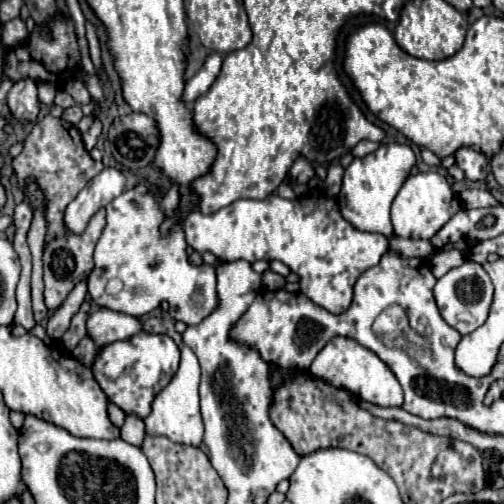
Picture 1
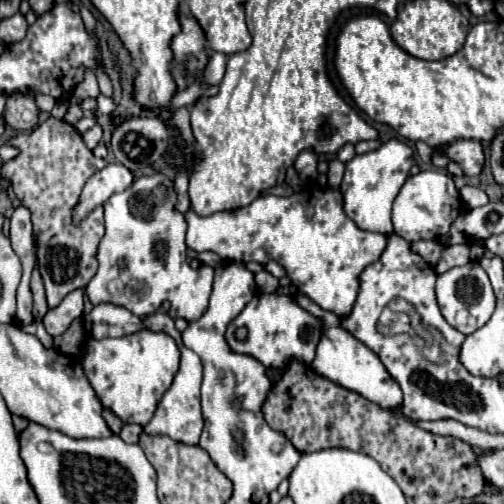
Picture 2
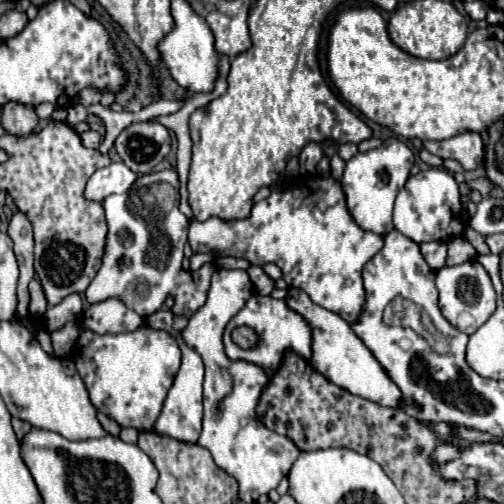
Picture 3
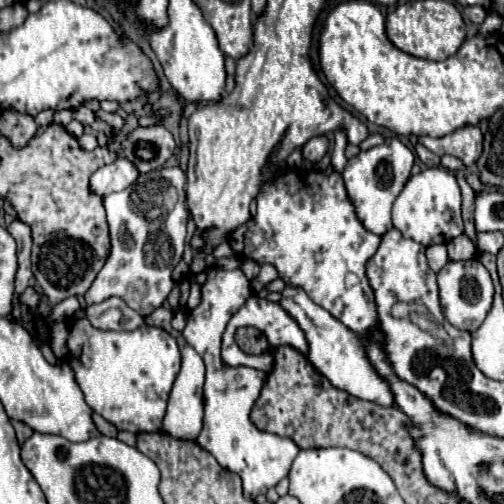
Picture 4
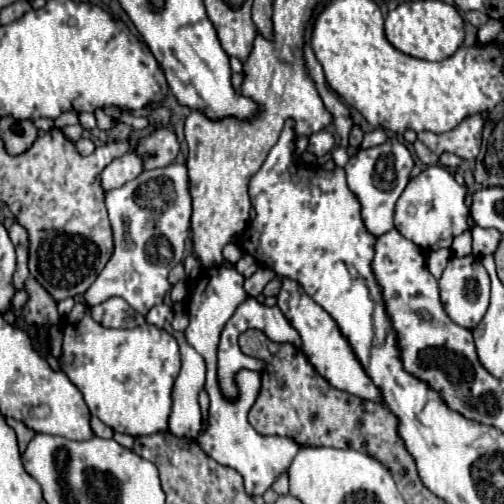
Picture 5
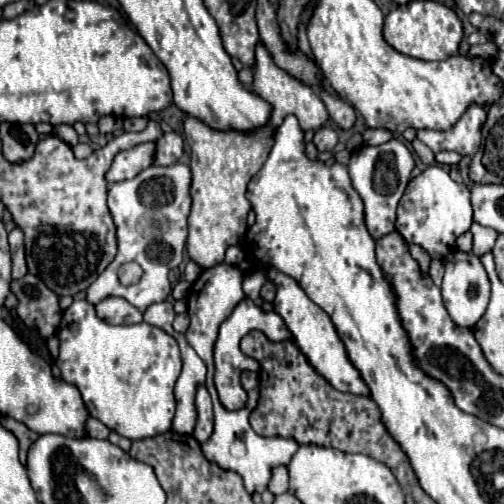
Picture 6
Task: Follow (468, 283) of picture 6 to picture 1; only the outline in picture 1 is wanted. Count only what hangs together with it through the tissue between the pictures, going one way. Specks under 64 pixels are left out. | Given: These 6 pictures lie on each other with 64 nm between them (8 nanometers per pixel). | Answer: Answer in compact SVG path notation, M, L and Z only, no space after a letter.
M466 260L462 266L452 268L434 286L434 298L438 304L440 316L444 318L444 322L448 326L458 330L460 334L470 334L486 322L488 312L490 312L490 304L492 304L492 292L494 292L494 286L492 286L490 276L474 260Z

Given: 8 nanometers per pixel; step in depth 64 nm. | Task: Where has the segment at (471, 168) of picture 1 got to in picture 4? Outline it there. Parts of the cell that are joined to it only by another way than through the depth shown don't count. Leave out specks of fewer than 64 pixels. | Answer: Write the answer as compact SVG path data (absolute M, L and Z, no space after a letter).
M464 126L444 138L428 138L428 136L420 136L418 138L420 144L424 144L430 152L438 154L438 156L456 156L460 158L466 166L472 166L478 156L480 156L480 148L482 148L482 132L478 126Z

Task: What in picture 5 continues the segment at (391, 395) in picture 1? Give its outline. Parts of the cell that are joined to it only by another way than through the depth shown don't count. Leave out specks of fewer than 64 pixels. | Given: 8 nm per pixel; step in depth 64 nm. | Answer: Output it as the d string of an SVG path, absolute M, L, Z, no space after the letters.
M282 280L282 290L278 294L278 308L292 322L292 326L300 332L302 352L308 356L308 360L318 370L318 374L322 374L334 388L338 388L342 392L360 396L364 400L382 402L380 388L376 388L376 384L372 384L370 376L364 372L364 366L360 364L360 360L356 360L356 354L354 354L352 346L348 344L348 338L340 332L334 318L322 306L318 306L300 288L300 284L296 284L294 280Z

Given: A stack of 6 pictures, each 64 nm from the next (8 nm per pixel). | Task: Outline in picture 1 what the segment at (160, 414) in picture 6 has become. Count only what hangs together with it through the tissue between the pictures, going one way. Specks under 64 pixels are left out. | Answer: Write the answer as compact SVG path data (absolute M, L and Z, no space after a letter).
M140 332L126 342L114 342L102 348L96 356L92 372L110 402L120 406L126 414L146 418L150 414L154 396L172 380L174 372L178 370L178 362L180 350L170 336Z

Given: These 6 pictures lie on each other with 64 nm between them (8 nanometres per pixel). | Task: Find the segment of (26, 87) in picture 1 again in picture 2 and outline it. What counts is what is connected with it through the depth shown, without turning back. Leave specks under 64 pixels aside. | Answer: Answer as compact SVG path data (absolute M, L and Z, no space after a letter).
M12 92L12 96L8 96L6 102L4 118L16 130L32 130L38 124L38 112L40 110L34 102L32 92L30 94Z

